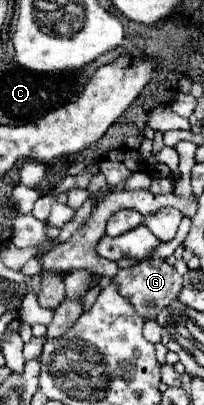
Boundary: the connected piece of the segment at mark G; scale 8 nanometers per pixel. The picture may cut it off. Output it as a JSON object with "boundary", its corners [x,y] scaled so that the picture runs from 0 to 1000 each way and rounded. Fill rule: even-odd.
{"boundary":[[[691,642],[681,652],[583,667],[583,677],[554,686],[554,696],[583,706],[583,726],[632,736],[642,751],[662,756],[662,765],[701,780],[701,785],[770,785],[770,775],[819,760],[868,726],[887,721],[887,681],[868,677],[868,667],[848,657],[828,657],[809,642]]]}

